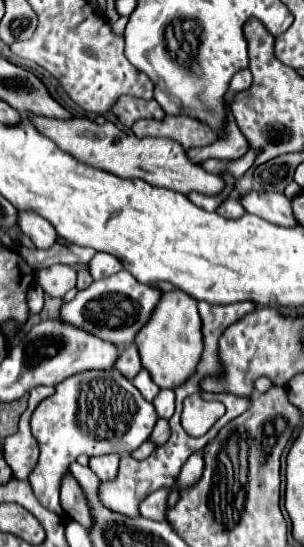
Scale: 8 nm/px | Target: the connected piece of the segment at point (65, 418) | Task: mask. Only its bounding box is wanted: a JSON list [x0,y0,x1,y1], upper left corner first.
[28,369,157,515]

